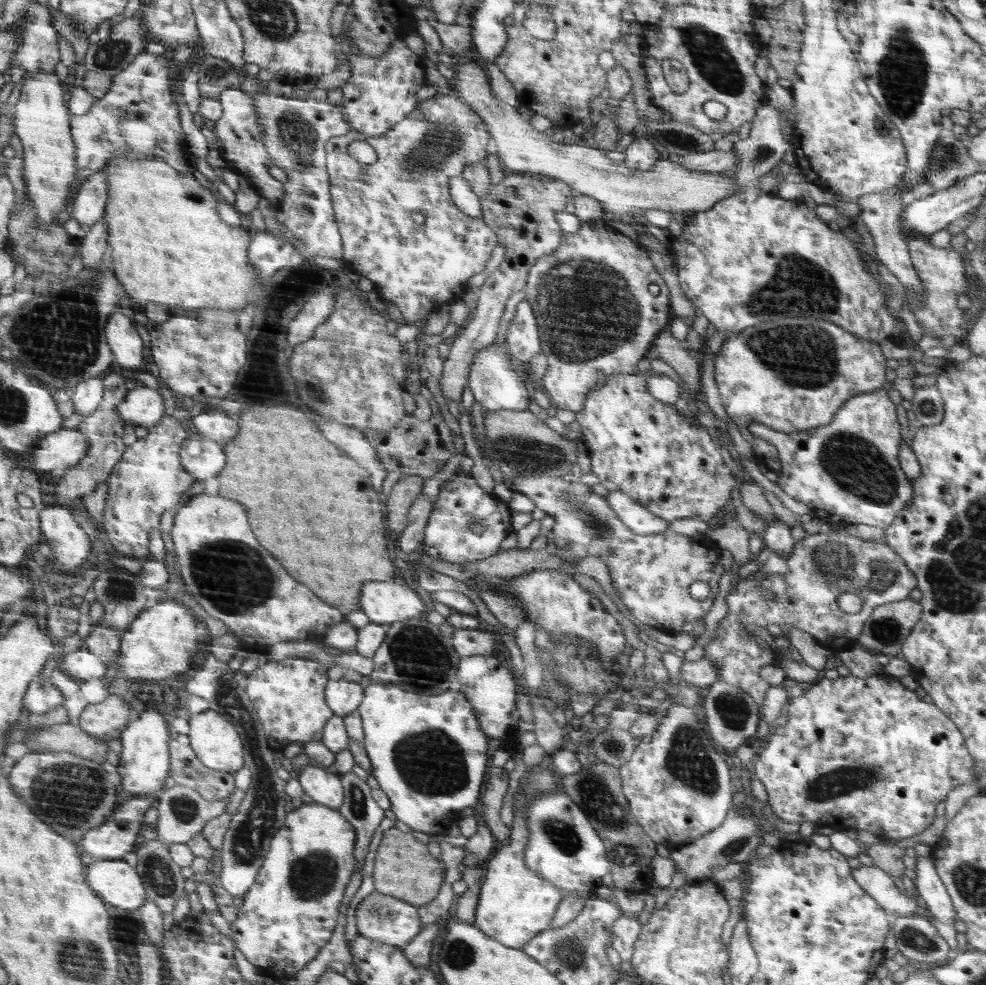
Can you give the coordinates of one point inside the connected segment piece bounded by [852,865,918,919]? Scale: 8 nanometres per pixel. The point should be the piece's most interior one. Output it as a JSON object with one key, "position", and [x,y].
{"position":[874,880]}

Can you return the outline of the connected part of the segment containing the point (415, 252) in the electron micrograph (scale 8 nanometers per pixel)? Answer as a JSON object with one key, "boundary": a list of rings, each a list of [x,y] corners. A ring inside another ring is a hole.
{"boundary":[[[440,94],[436,97],[424,100],[424,102],[418,104],[416,112],[411,113],[412,116],[408,116],[401,123],[396,123],[384,135],[378,135],[377,137],[366,136],[358,131],[352,129],[352,132],[348,132],[344,136],[335,136],[327,143],[327,160],[328,168],[330,172],[331,180],[331,198],[336,200],[336,216],[335,220],[340,220],[339,232],[344,232],[343,242],[343,259],[345,267],[352,273],[359,274],[368,278],[373,282],[375,291],[380,295],[383,300],[390,300],[393,306],[396,306],[400,310],[406,324],[414,324],[422,318],[426,318],[430,312],[438,310],[438,306],[450,302],[450,298],[454,296],[460,296],[466,288],[466,280],[478,272],[485,270],[486,262],[490,260],[490,254],[492,250],[496,248],[498,239],[496,238],[496,230],[484,222],[482,217],[470,217],[467,213],[460,211],[458,207],[452,202],[450,193],[450,180],[452,177],[463,174],[468,166],[472,163],[482,161],[482,158],[486,158],[486,146],[490,142],[490,136],[488,136],[488,128],[484,124],[480,124],[480,118],[471,110],[471,108],[464,103],[458,96],[450,94]],[[354,141],[364,141],[374,147],[376,151],[377,160],[374,164],[362,164],[358,160],[354,160],[350,154],[348,154],[348,145]],[[413,212],[420,212],[424,215],[424,223],[417,224],[412,218]]]}

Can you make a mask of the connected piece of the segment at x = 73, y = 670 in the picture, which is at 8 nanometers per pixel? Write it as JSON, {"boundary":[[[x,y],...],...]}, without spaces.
{"boundary":[[[82,648],[68,654],[59,661],[59,666],[68,674],[81,679],[82,681],[91,678],[104,678],[108,672],[112,671],[112,667],[103,657],[96,656],[92,649]]]}

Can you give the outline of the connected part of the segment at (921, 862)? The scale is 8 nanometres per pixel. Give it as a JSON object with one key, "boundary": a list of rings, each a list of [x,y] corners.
{"boundary":[[[932,855],[916,858],[915,891],[920,894],[922,904],[932,912],[942,925],[955,927],[956,909],[952,899],[938,876]]]}

